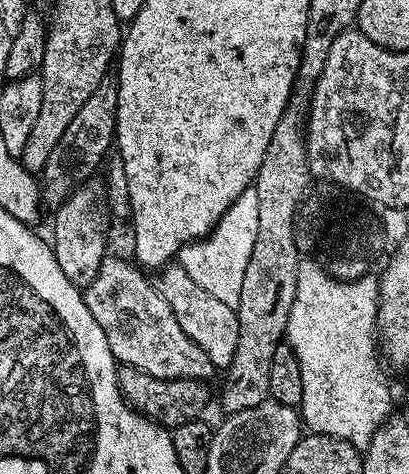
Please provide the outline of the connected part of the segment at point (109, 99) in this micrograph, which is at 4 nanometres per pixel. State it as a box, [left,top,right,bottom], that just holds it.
[41,73,119,208]

